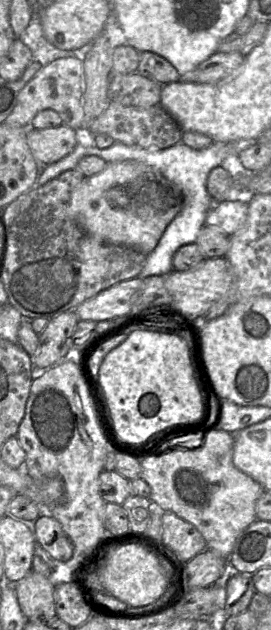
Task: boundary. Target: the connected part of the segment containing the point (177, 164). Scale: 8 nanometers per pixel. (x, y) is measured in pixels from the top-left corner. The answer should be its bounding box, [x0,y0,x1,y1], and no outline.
[37,134,240,279]

